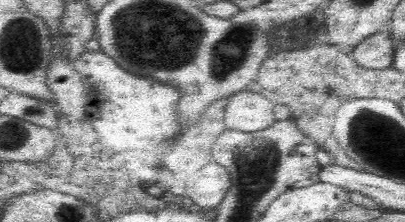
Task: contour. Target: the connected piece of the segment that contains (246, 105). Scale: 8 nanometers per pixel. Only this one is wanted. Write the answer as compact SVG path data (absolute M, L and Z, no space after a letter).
M256 92L234 94L226 104L227 129L251 133L269 128L276 121L276 103Z

